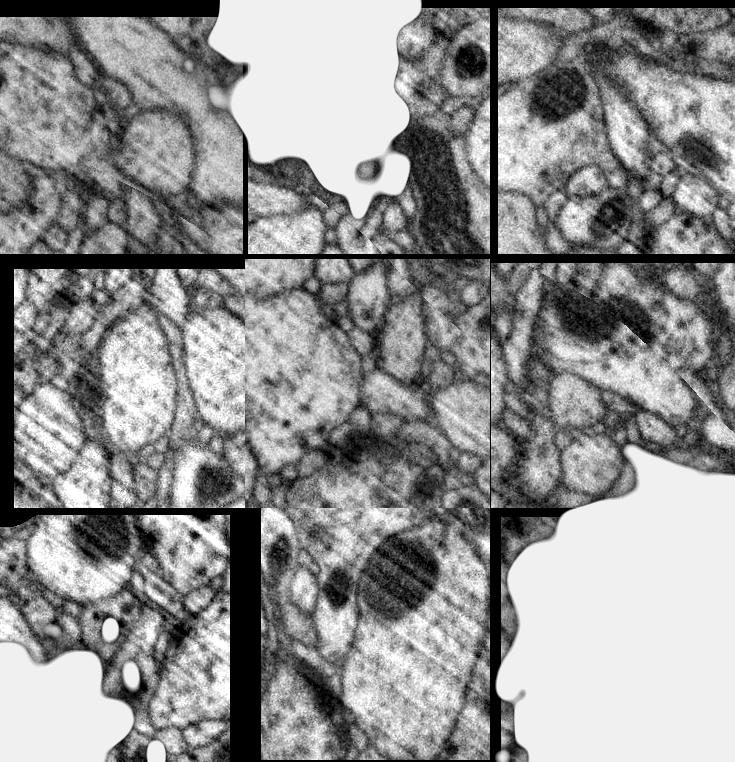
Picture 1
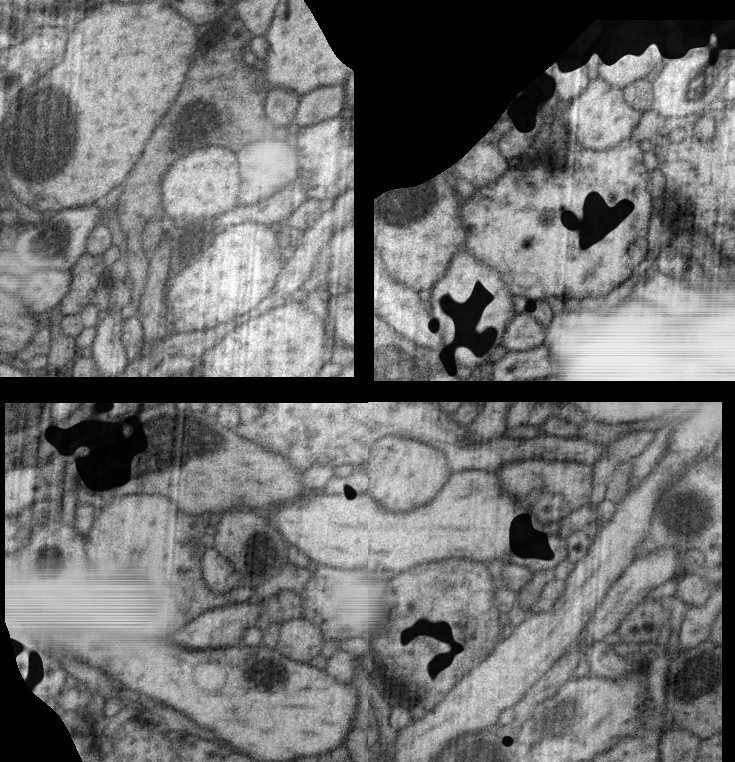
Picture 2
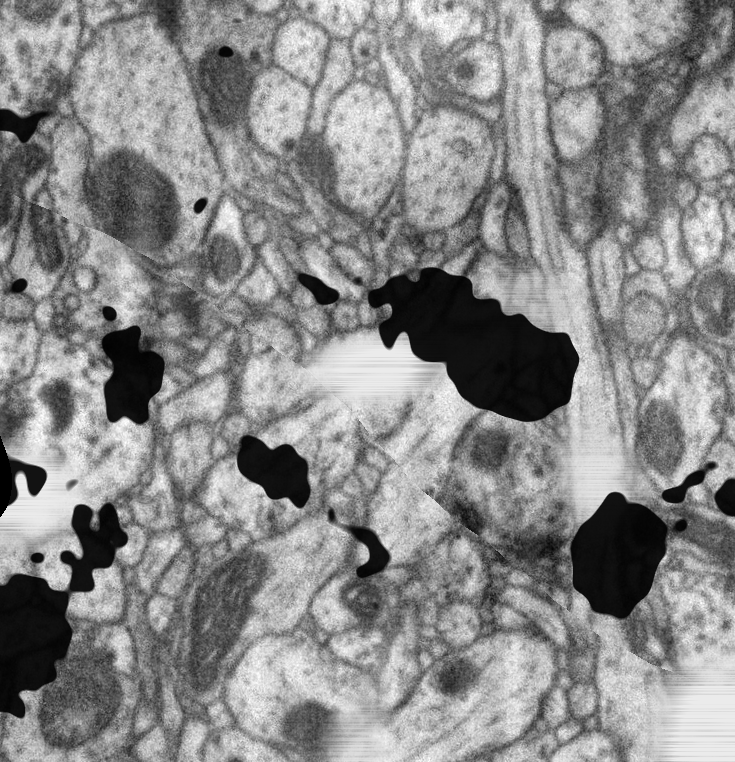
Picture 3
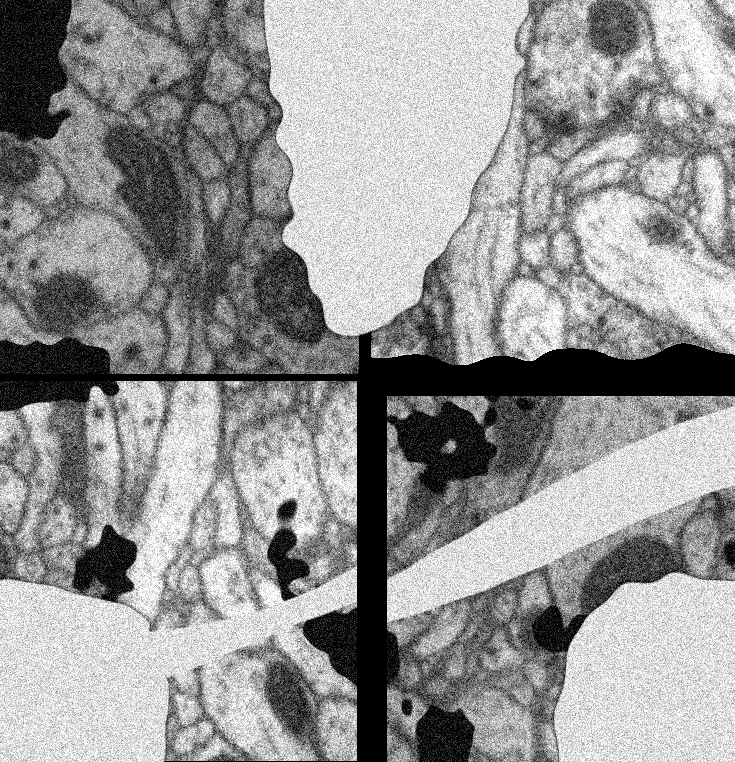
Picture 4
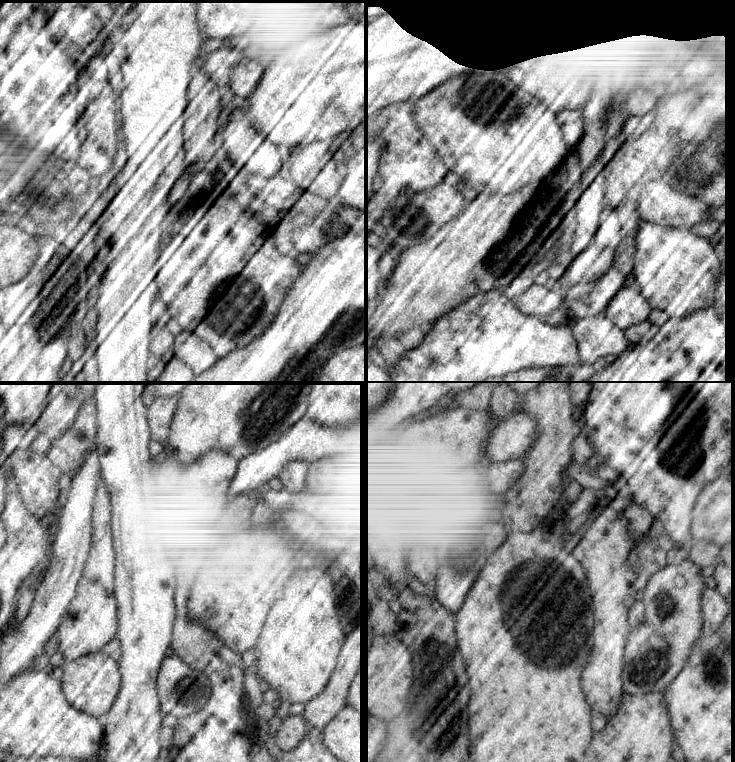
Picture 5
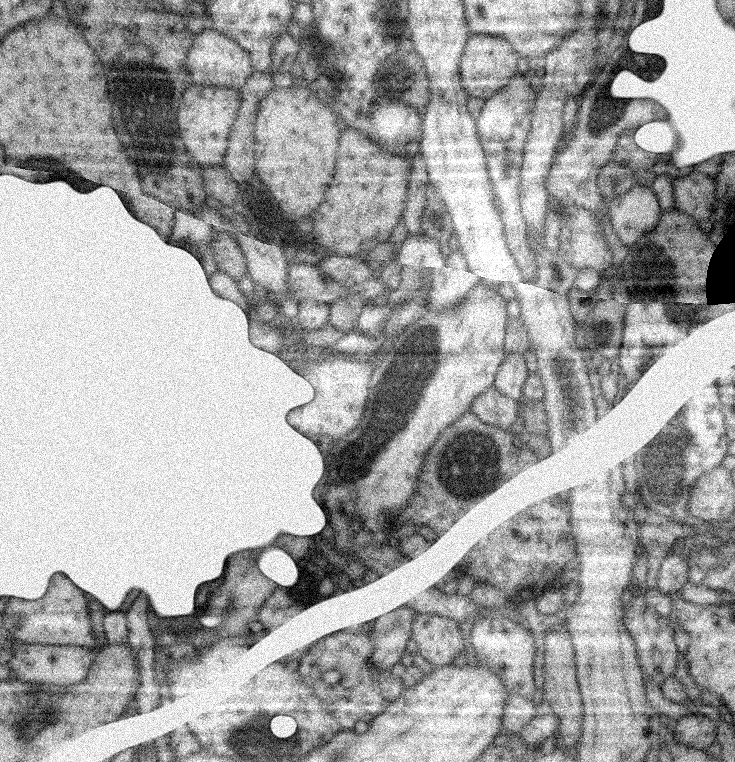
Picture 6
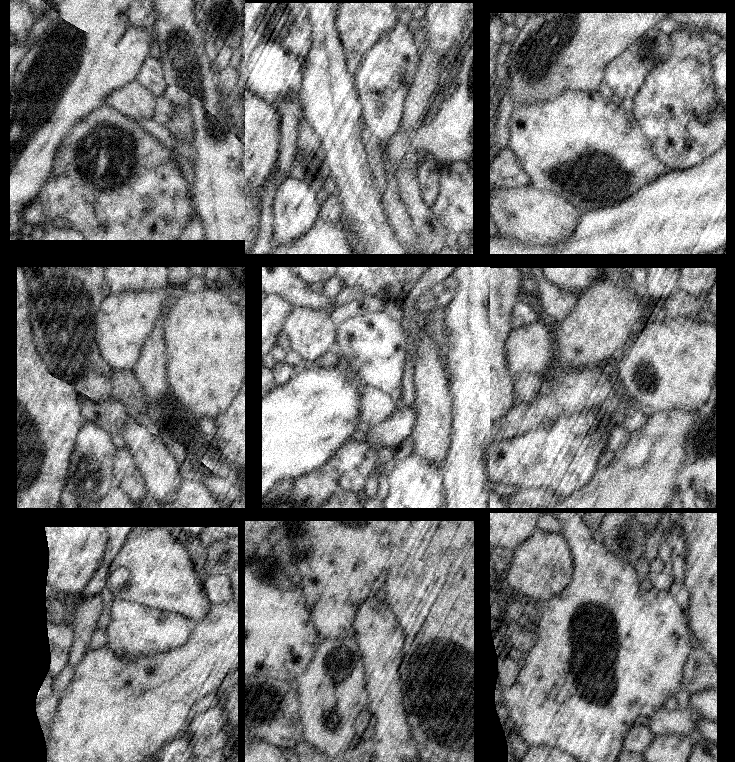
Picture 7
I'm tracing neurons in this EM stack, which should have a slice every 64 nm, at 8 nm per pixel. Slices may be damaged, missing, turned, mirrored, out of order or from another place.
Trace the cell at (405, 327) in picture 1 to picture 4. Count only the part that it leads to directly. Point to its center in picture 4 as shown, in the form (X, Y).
(614, 566)

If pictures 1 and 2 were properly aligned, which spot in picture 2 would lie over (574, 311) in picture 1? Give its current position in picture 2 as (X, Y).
(679, 499)

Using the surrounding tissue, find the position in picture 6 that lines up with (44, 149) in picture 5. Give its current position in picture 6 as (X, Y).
(705, 602)

